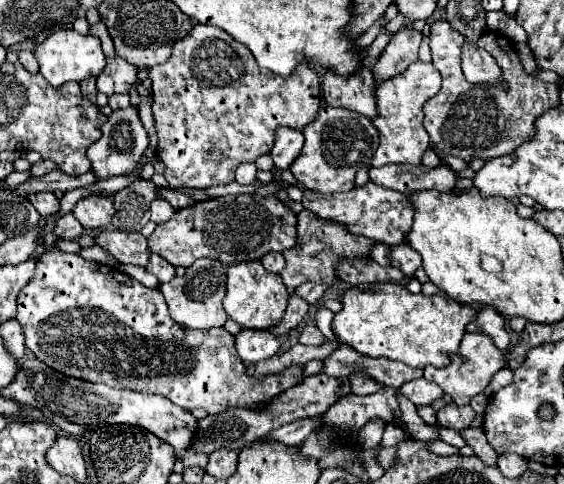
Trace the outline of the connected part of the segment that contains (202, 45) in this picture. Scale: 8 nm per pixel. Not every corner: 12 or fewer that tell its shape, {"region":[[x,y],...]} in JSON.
{"region":[[193,25],[149,69],[171,189],[231,183],[279,125],[319,111],[319,75],[261,75]]}

